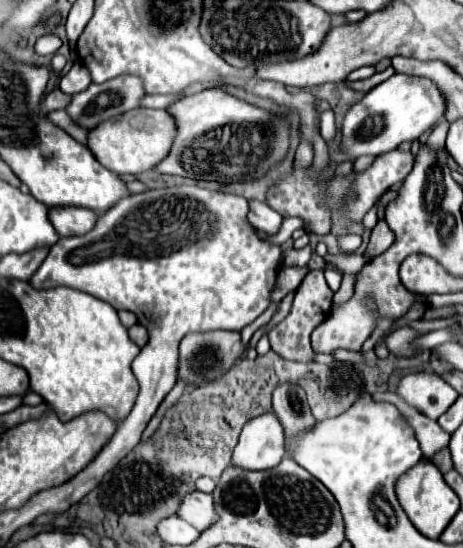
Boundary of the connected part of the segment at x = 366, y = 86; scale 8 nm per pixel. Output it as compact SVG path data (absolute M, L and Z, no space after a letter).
M386 68L384 72L378 72L378 74L374 74L372 78L366 78L366 80L358 80L358 82L344 82L348 88L352 88L352 90L356 90L356 92L370 92L374 86L378 86L380 82L384 82L384 80L388 80L390 76L394 74L394 70L392 68Z

